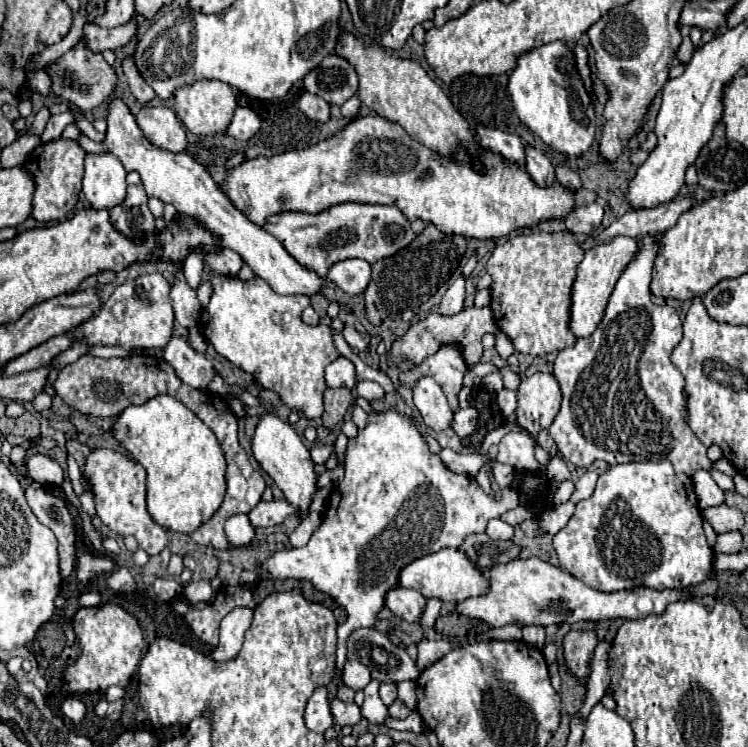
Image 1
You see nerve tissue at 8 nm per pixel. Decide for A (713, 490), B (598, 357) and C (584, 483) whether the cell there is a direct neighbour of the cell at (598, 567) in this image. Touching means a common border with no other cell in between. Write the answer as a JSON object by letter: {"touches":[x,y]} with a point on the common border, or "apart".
{"A":{"touches":[695,495]},"B":{"touches":[671,465]},"C":{"touches":[592,493]}}

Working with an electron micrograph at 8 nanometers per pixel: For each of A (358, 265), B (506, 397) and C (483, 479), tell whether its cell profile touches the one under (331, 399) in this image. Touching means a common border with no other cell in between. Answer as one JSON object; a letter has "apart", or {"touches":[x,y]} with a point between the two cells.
{"A":"apart","B":"apart","C":"apart"}

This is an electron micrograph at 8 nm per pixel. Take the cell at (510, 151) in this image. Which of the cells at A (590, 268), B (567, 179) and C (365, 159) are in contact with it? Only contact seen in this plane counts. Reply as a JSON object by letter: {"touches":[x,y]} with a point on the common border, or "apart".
{"A":"apart","B":"apart","C":{"touches":[503,158]}}

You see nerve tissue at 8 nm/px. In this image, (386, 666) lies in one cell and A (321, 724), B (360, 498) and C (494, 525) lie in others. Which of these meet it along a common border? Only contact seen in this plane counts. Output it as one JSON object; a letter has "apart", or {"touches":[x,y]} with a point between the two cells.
{"A":"apart","B":{"touches":[347,646]},"C":"apart"}

